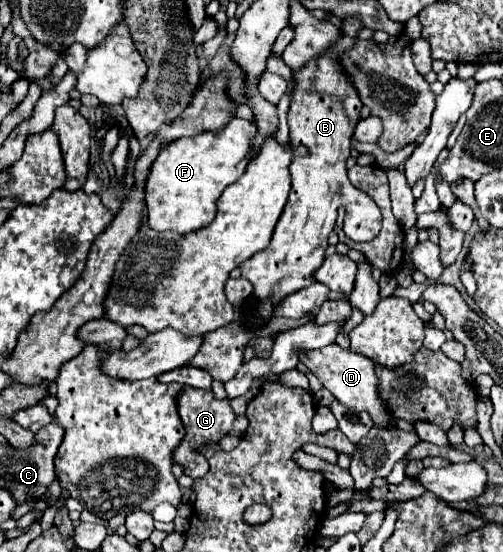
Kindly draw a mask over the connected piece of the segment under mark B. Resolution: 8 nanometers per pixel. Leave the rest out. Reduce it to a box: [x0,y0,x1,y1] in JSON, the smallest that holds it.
[241,17,381,303]

